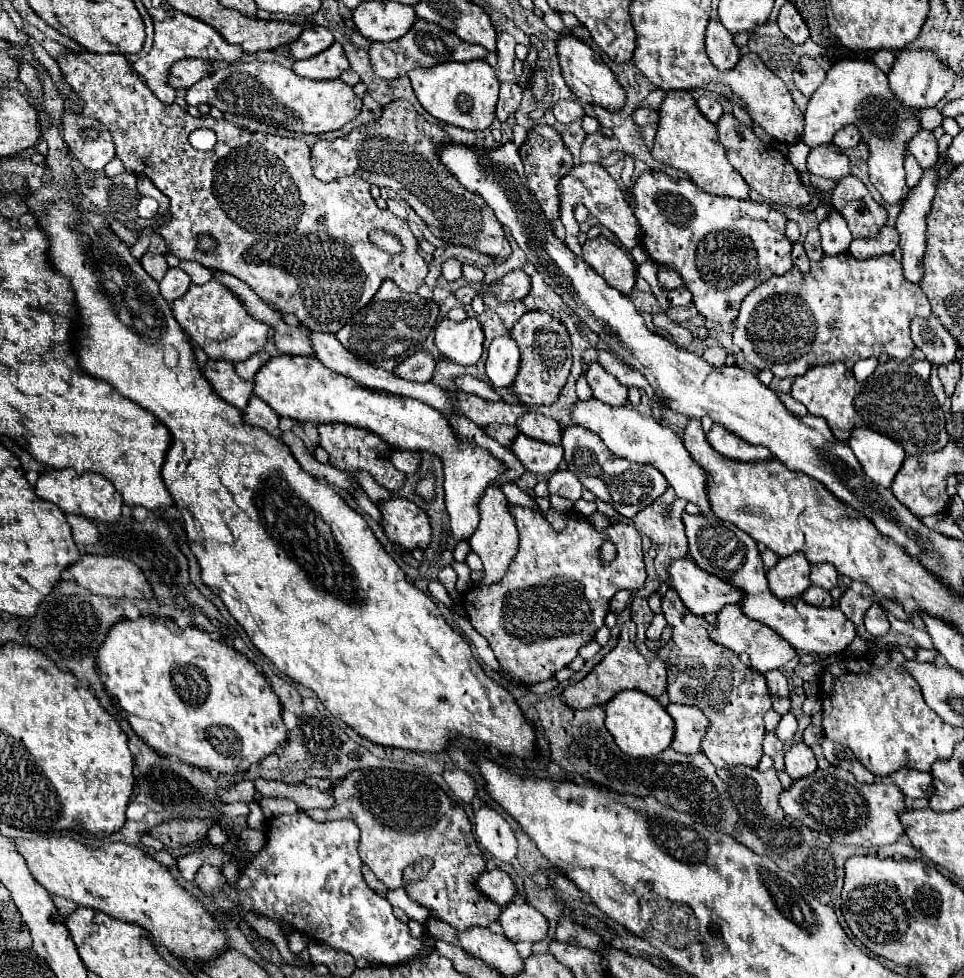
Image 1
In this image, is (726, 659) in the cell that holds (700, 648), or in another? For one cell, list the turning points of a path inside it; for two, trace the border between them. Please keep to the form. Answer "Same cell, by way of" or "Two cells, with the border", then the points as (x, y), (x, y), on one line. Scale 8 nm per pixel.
Same cell, by way of (713, 655)

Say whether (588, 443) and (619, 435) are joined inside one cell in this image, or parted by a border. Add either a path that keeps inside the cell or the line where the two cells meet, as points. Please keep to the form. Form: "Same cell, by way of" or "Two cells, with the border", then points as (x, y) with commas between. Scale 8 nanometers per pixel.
Two cells, with the border (577, 425), (583, 426), (591, 430), (591, 433), (597, 434), (603, 445), (606, 445), (607, 449), (611, 450), (611, 453), (631, 461)

